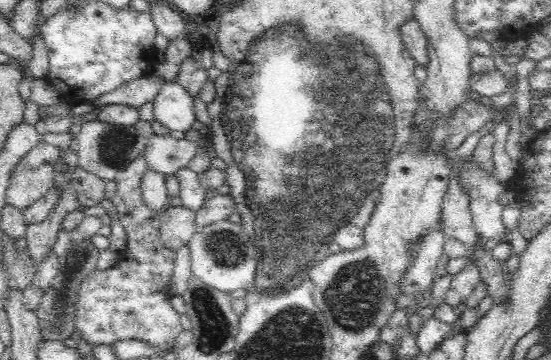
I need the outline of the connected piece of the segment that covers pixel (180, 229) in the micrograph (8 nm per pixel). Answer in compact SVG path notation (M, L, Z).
M169 208L159 212L160 238L167 249L176 252L186 244L198 231L196 212L187 208Z

